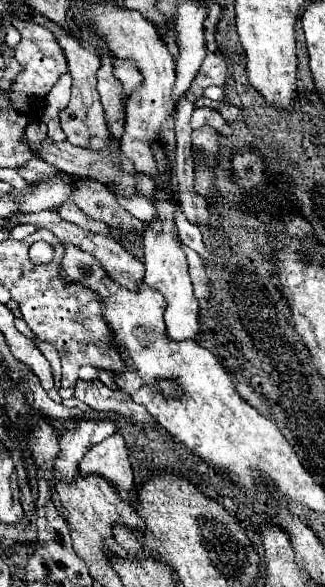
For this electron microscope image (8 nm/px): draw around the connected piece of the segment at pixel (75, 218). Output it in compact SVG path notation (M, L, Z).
M67 199L67 203L63 203L61 207L55 209L59 213L61 219L81 227L83 231L91 231L91 233L97 233L97 235L105 235L105 237L111 237L117 241L117 237L111 235L111 229L105 225L105 223L99 223L99 221L93 221L91 217L87 217L71 199Z

